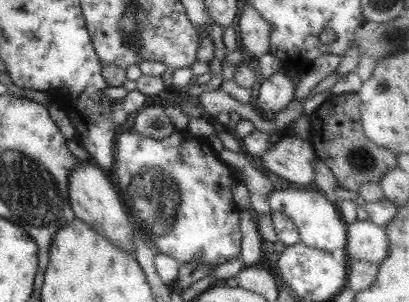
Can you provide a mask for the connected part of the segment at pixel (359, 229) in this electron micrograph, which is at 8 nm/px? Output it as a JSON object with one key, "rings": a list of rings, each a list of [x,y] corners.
{"rings":[[[369,219],[346,223],[346,245],[348,260],[365,260],[369,264],[380,264],[387,256],[385,227],[373,224]]]}

